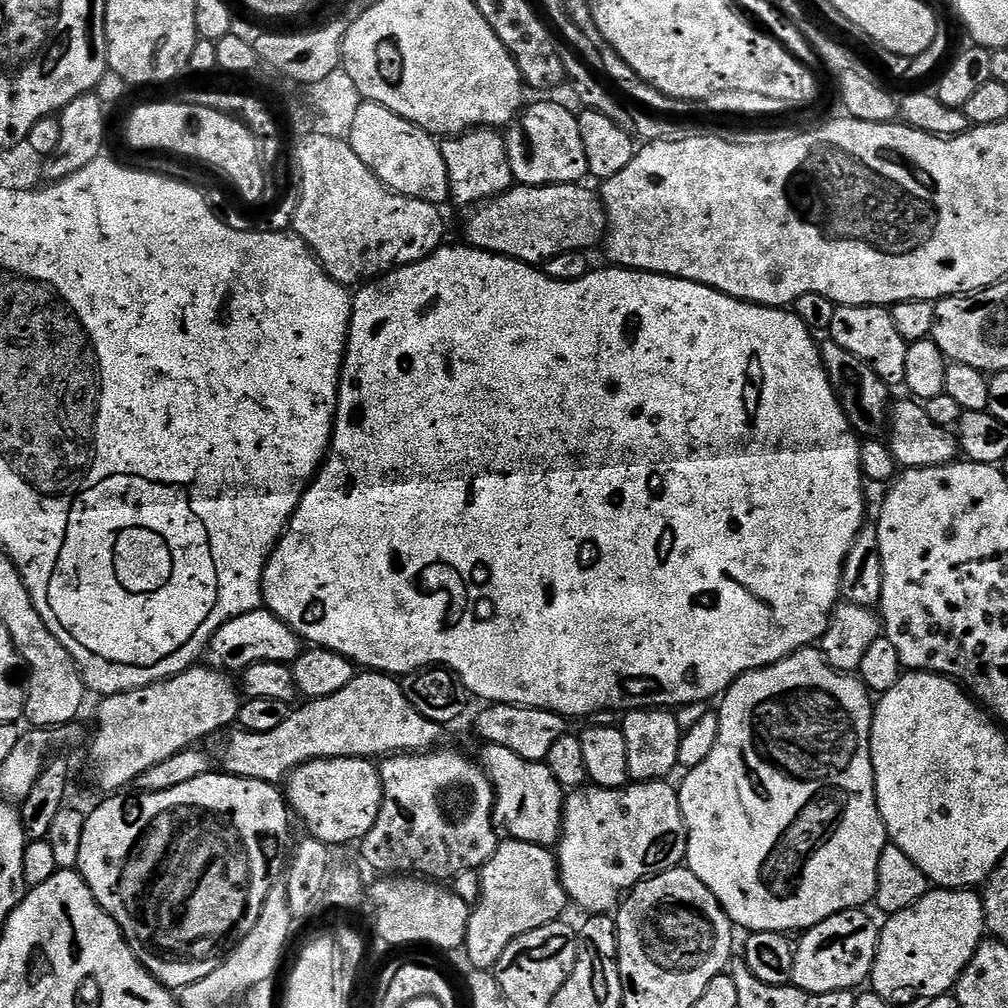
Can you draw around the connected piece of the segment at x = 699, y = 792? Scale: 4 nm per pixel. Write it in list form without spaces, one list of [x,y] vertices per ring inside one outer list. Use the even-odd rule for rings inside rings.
[[[809,646],[782,658],[782,662],[774,662],[770,666],[740,676],[728,687],[719,704],[720,725],[718,742],[714,742],[714,750],[710,750],[702,766],[687,769],[685,776],[688,777],[678,784],[680,809],[688,831],[686,857],[688,869],[708,887],[714,898],[718,898],[724,913],[728,915],[733,925],[737,929],[745,928],[745,933],[748,934],[753,932],[800,934],[818,926],[834,914],[860,910],[868,906],[864,904],[871,905],[878,882],[878,858],[882,858],[882,850],[890,841],[876,801],[876,775],[870,750],[874,700],[864,687],[864,683],[855,675],[831,668],[824,660],[819,647]]]

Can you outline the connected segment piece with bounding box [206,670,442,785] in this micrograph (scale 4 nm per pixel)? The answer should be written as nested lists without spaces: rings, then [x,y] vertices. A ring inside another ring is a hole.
[[[361,671],[338,694],[326,698],[308,700],[301,708],[293,707],[286,722],[281,722],[275,730],[251,732],[239,726],[225,728],[209,736],[206,744],[213,761],[220,760],[219,767],[227,775],[241,776],[247,780],[257,780],[267,784],[279,785],[287,781],[294,769],[311,760],[329,760],[330,758],[387,758],[397,754],[411,754],[435,749],[441,743],[441,725],[435,724],[415,709],[406,698],[401,688],[401,681],[386,672]]]

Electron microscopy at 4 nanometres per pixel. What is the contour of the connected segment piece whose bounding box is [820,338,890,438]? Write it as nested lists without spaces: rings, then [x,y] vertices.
[[[830,338],[820,344],[820,357],[824,363],[830,386],[857,436],[861,438],[883,437],[890,423],[889,385],[880,380],[878,374],[874,374],[874,370],[866,366],[866,362],[854,358],[854,354],[842,350],[842,346],[838,346]]]

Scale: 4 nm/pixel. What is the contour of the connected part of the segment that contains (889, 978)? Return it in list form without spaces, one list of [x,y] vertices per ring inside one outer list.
[[[933,887],[914,906],[891,913],[885,920],[870,988],[892,1006],[949,995],[986,936],[981,893],[966,888]]]

